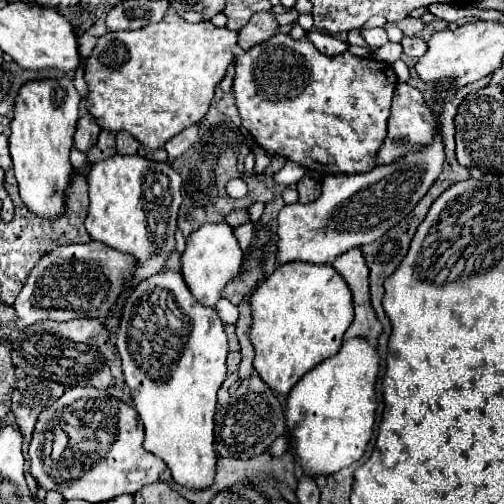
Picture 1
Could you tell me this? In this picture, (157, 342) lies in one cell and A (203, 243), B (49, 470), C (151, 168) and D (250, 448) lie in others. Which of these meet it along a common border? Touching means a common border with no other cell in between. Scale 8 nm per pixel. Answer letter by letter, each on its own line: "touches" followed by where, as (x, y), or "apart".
A: touches (191, 291)
B: touches (144, 438)
C: touches (146, 278)
D: touches (213, 432)

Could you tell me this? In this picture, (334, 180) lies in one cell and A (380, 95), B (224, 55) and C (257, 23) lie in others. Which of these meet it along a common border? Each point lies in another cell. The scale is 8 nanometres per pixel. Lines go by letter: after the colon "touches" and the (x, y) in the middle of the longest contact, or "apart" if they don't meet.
A: touches (348, 172)
B: apart
C: apart

